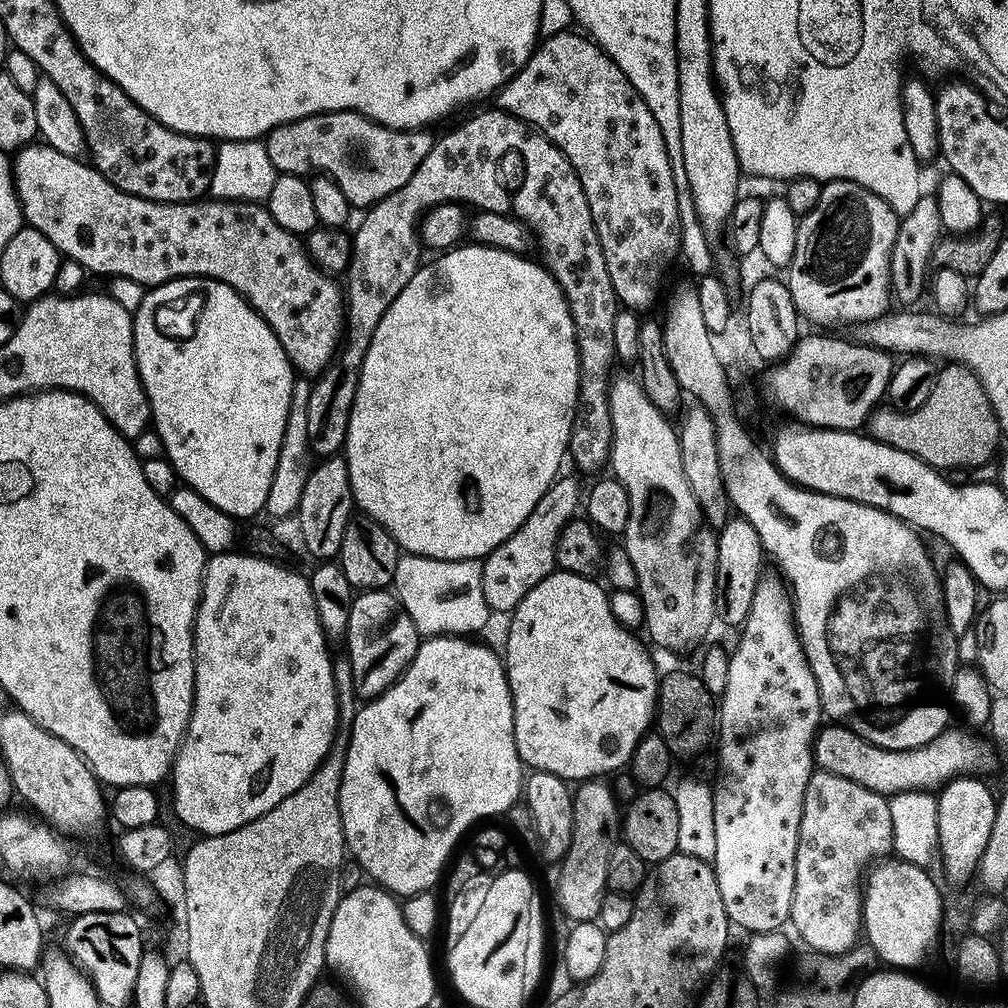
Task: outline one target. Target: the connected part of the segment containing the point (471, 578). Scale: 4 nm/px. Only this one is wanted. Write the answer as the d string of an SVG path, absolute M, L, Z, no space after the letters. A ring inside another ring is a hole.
M401 555L394 592L421 637L476 634L488 624L490 609L482 594L483 563L478 560L435 560L429 556Z

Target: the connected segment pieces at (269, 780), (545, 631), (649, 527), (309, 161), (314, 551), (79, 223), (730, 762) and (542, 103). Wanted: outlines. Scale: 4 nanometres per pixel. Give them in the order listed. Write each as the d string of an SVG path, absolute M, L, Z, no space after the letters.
M244 550L218 552L207 557L204 566L204 587L200 589L200 604L196 608L194 625L194 647L196 650L196 673L194 674L194 702L192 717L180 749L176 751L176 760L172 764L170 785L172 784L172 800L176 803L176 816L188 828L200 832L204 836L226 834L230 830L238 830L238 826L246 826L254 822L266 810L274 810L282 798L290 798L294 790L316 773L332 749L332 742L338 735L340 711L336 705L336 685L338 677L332 673L332 656L328 653L330 641L324 635L319 624L314 594L311 593L309 577L295 572L284 562L267 560L266 557L249 554Z
M553 570L510 614L512 620L508 624L508 641L504 644L502 659L504 671L508 674L508 688L512 692L512 713L514 714L514 738L516 749L521 761L529 769L537 772L549 772L555 776L561 776L569 782L583 782L593 778L607 777L607 772L619 773L629 763L638 746L639 740L653 727L654 717L657 715L657 685L658 673L648 657L648 652L635 640L633 633L623 628L614 618L614 612L610 610L608 601L609 593L603 583L595 584L597 581L590 576L579 576L569 572Z
M613 375L608 385L608 401L610 402L610 422L612 423L612 445L608 454L607 463L610 465L611 475L624 488L629 496L629 521L626 522L626 528L622 533L622 547L633 563L634 573L637 574L637 589L640 594L640 601L644 604L644 623L643 631L648 631L648 636L660 648L676 648L680 644L680 636L688 632L688 624L708 624L716 616L715 608L715 558L716 558L716 539L717 533L713 531L707 520L704 518L704 512L698 506L694 494L690 490L690 482L686 482L686 474L682 470L682 450L680 449L680 437L677 429L674 427L667 415L646 398L646 390L641 386L639 379L635 375L619 376Z
M320 112L317 116L307 116L301 120L291 120L288 124L279 124L264 140L266 154L270 154L270 162L274 162L277 173L285 176L311 177L321 170L328 170L332 163L340 156L340 176L338 183L342 194L348 199L351 207L367 210L379 200L384 200L394 194L410 178L414 178L414 170L422 166L422 158L430 154L434 143L434 136L428 130L401 130L388 128L384 124L374 122L360 112Z
M343 455L325 456L317 464L320 465L307 473L301 494L298 509L300 536L310 555L317 556L317 561L328 562L340 555L342 534L346 534L346 526L354 516L354 501L348 461Z
M33 142L19 149L11 161L12 180L16 183L16 197L20 199L20 209L24 212L24 224L38 229L44 237L49 240L61 257L78 262L83 266L88 274L96 276L129 276L136 284L145 284L145 289L151 290L158 284L165 284L171 280L183 280L185 278L207 278L208 280L221 280L226 282L245 300L250 307L263 318L270 330L282 342L282 350L286 350L288 361L292 363L293 369L301 377L315 378L324 372L328 365L336 359L338 349L342 344L342 337L346 331L346 297L344 289L339 283L335 284L333 277L316 266L316 263L306 251L306 244L297 233L286 230L274 222L274 218L269 214L267 207L263 203L252 204L248 200L218 200L215 198L201 198L195 202L186 204L165 204L161 205L157 200L147 200L126 194L118 190L106 177L97 170L91 163L83 159L68 157L52 149L45 142Z
M780 578L776 580L761 579L754 590L754 598L750 606L749 616L745 618L739 629L740 641L736 649L730 652L728 657L729 670L727 671L726 686L723 696L718 700L718 736L720 741L715 741L716 756L720 759L720 777L714 781L712 788L714 806L714 867L718 878L718 894L722 894L722 906L726 906L726 914L733 925L745 928L748 934L753 933L779 933L789 923L792 915L792 899L794 898L794 870L796 869L796 855L798 854L798 830L802 822L802 806L806 786L810 782L814 771L812 759L812 743L816 740L816 733L822 727L822 709L820 706L820 695L816 686L808 659L804 653L804 647L800 644L800 638L796 634L796 622L794 619L794 604L790 599L789 589L785 581Z
M560 32L545 44L543 41L528 63L499 89L498 108L541 132L551 144L562 150L570 166L574 166L590 206L594 230L598 230L598 242L604 251L606 270L610 270L616 299L625 309L644 314L647 308L655 306L660 296L660 279L671 266L672 255L676 256L681 247L678 195L671 174L671 162L666 142L662 142L662 130L658 122L654 122L650 106L646 106L615 62L591 39L580 36Z

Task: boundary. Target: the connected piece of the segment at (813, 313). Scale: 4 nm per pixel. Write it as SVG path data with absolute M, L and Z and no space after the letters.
M830 180L823 185L817 205L798 221L794 256L786 269L786 283L797 313L820 324L837 320L849 326L885 315L890 308L891 251L901 222L895 210L882 198L854 182Z

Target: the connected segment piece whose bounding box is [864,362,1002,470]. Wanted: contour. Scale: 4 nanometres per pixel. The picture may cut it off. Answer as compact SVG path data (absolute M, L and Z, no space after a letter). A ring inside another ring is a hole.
M951 362L937 371L930 398L922 406L908 412L878 406L869 414L864 428L872 439L914 454L937 470L980 468L997 455L996 447L1002 439L1000 423L982 382L965 364Z

